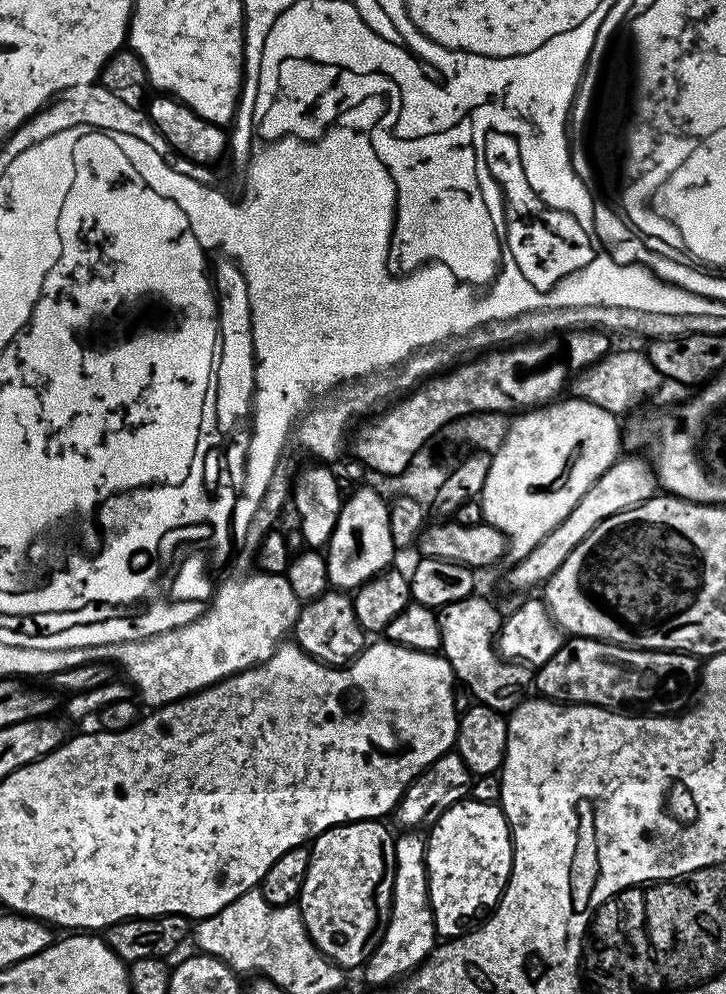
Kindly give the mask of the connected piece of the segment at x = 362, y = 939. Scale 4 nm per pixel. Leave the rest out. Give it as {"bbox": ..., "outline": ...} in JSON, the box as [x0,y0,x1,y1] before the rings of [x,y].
{"bbox":[298,819,396,969],"outline":[[[379,819],[337,824],[335,828],[327,828],[321,836],[311,841],[310,866],[306,870],[304,885],[298,897],[300,916],[304,919],[308,937],[341,969],[367,965],[374,950],[384,940],[388,916],[392,912],[392,887],[396,873],[395,845],[393,833],[388,833],[387,826]]]}

